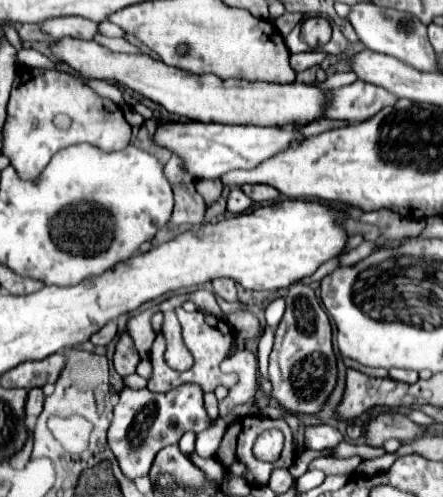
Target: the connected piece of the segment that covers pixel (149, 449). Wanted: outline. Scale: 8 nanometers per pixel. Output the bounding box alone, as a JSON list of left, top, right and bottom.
[107,386,211,480]

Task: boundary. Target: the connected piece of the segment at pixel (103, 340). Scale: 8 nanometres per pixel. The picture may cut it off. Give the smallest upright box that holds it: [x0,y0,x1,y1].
[91,322,117,346]

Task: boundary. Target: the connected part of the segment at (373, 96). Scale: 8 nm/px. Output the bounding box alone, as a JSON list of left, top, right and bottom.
[323,80,395,122]

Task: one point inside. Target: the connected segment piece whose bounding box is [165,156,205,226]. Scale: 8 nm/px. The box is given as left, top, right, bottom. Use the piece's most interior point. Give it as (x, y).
(189, 207)

